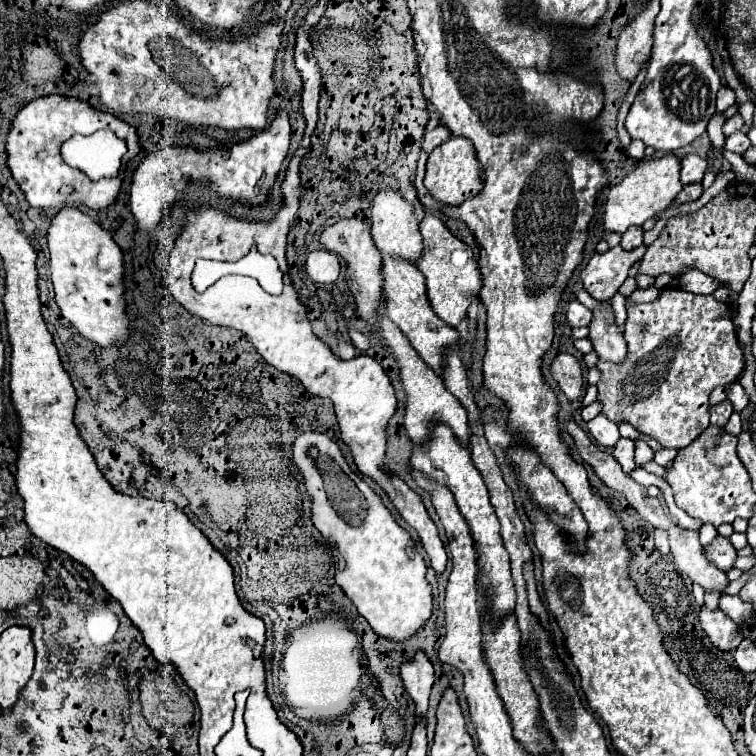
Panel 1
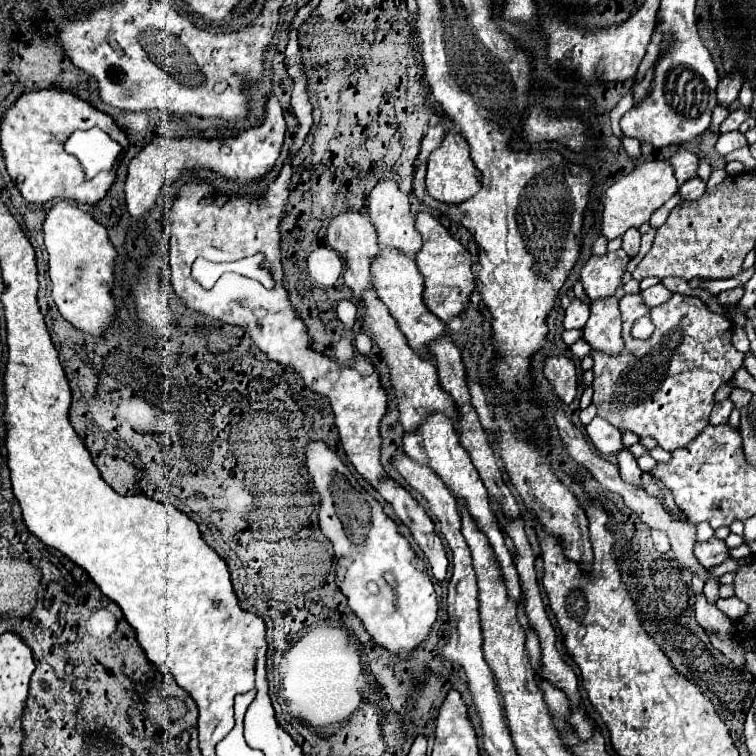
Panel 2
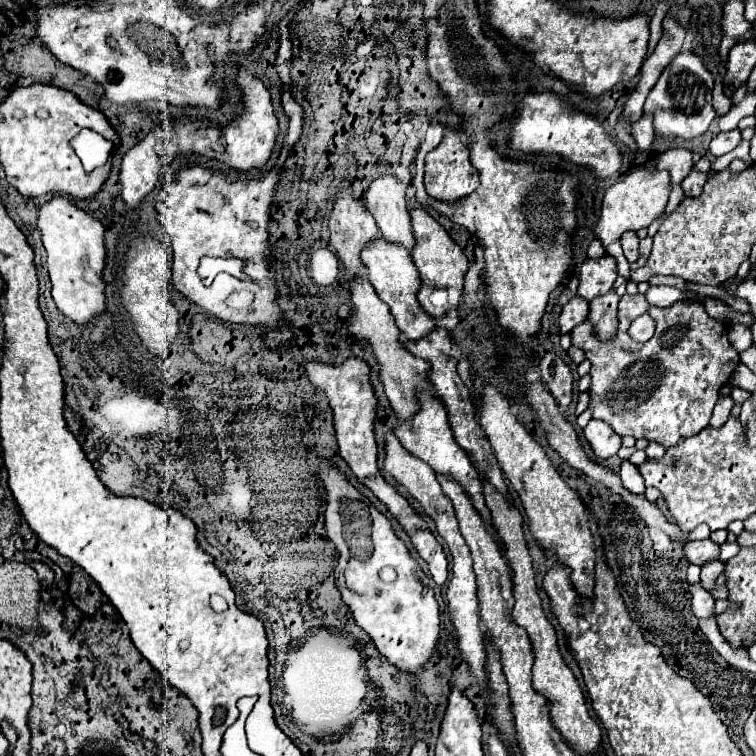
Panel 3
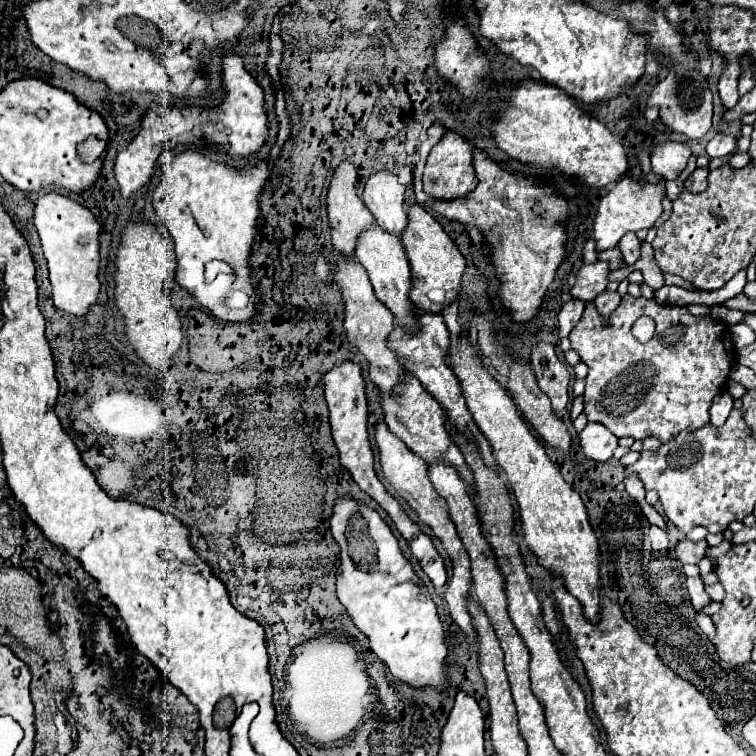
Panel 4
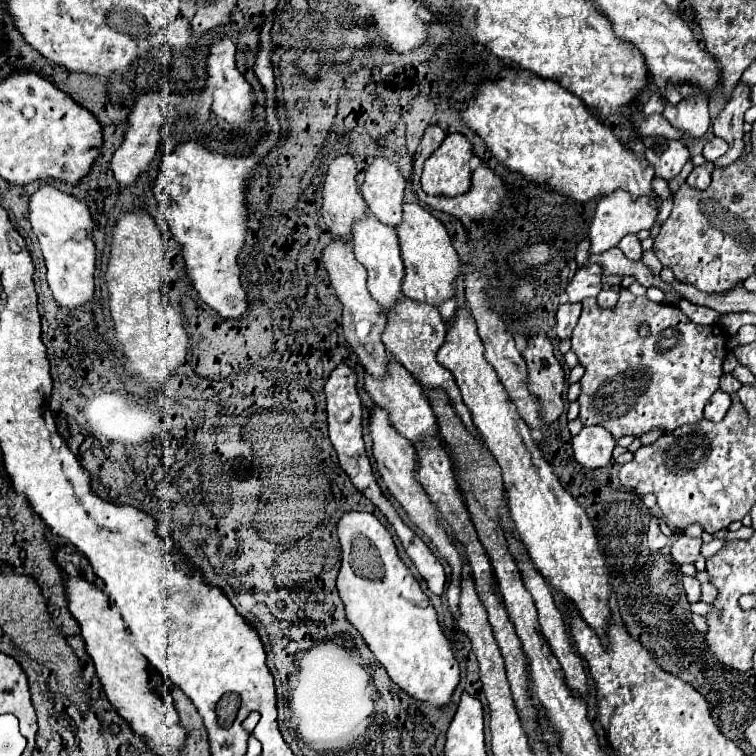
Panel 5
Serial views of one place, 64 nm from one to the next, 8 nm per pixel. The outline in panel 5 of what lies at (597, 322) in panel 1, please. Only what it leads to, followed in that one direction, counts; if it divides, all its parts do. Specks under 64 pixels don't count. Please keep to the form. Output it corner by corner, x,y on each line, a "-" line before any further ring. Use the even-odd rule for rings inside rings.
602,290
598,294
598,306
600,308
612,308
618,302
618,292
616,290

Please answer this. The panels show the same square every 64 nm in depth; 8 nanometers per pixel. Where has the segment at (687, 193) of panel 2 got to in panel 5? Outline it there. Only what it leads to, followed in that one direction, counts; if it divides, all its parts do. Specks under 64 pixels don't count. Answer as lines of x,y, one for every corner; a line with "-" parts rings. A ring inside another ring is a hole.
704,162
702,166
696,166
690,176
686,178
686,184
696,188
696,190
706,190
710,186
710,174
712,174
714,164
712,162

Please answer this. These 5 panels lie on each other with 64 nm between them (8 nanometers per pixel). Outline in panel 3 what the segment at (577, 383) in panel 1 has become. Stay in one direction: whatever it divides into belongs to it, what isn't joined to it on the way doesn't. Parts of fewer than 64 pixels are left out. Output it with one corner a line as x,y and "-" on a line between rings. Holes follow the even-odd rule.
546,352
538,366
540,366
540,376
544,386
558,400
558,406
566,408
572,402
572,392
574,392
574,386
572,386
574,376
570,366
554,352

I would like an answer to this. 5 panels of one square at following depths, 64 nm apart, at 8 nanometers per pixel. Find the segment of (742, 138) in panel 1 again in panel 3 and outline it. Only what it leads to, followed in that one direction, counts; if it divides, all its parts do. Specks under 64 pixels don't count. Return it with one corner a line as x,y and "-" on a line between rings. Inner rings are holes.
730,130
730,132
720,132
712,142
710,142
710,152
714,156
722,156
732,152
738,144
742,142
740,130

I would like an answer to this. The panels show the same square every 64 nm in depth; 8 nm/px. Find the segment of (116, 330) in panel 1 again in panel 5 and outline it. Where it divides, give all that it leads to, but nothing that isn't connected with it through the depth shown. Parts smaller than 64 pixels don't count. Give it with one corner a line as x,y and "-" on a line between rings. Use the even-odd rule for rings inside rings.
44,186
30,196
30,224
40,242
46,262
46,280
54,300
68,308
80,308
94,298
94,272
96,272
96,246
92,240
94,222
90,210
70,194
54,186

